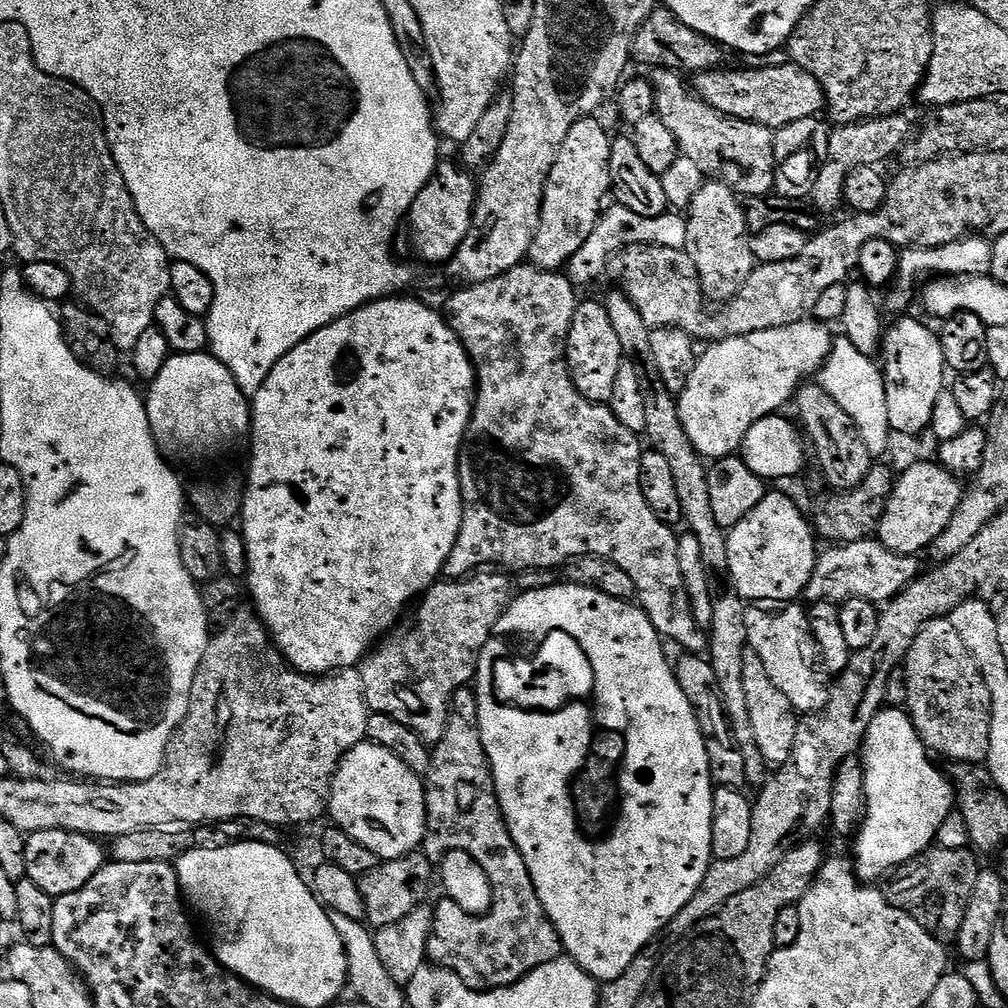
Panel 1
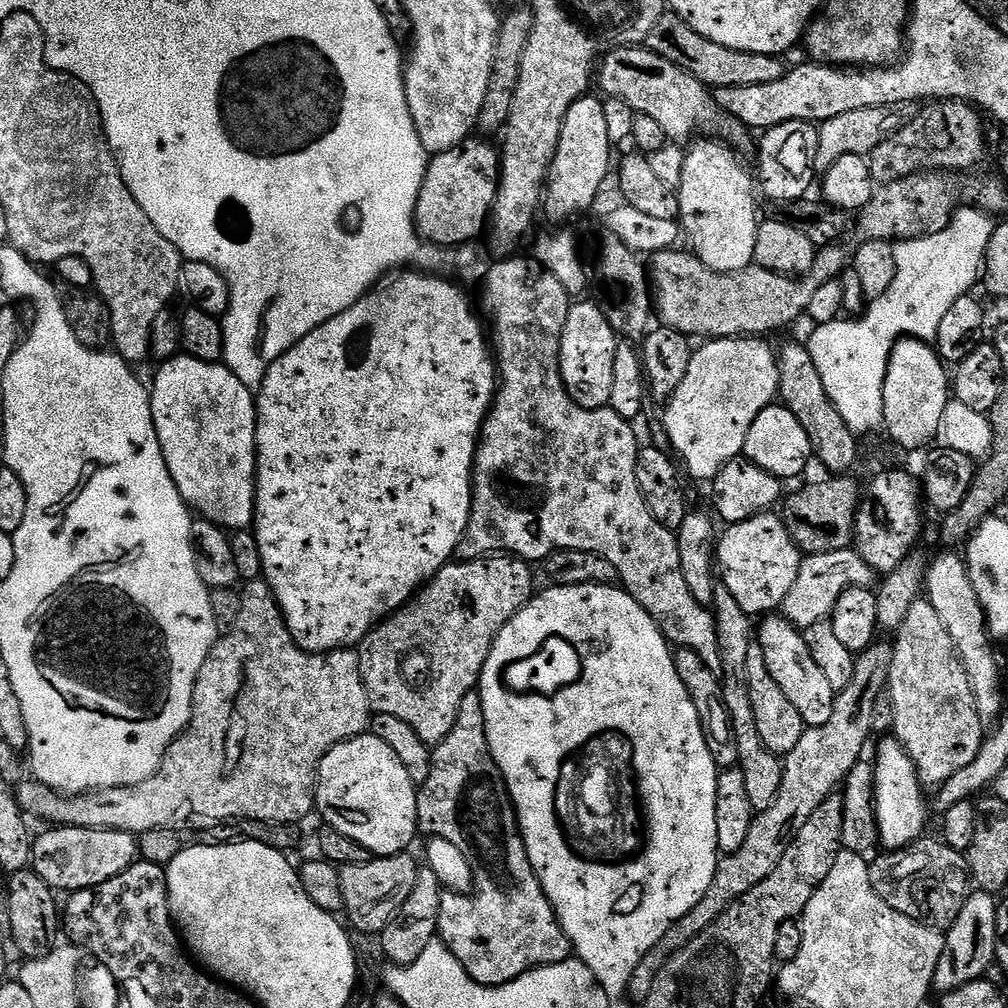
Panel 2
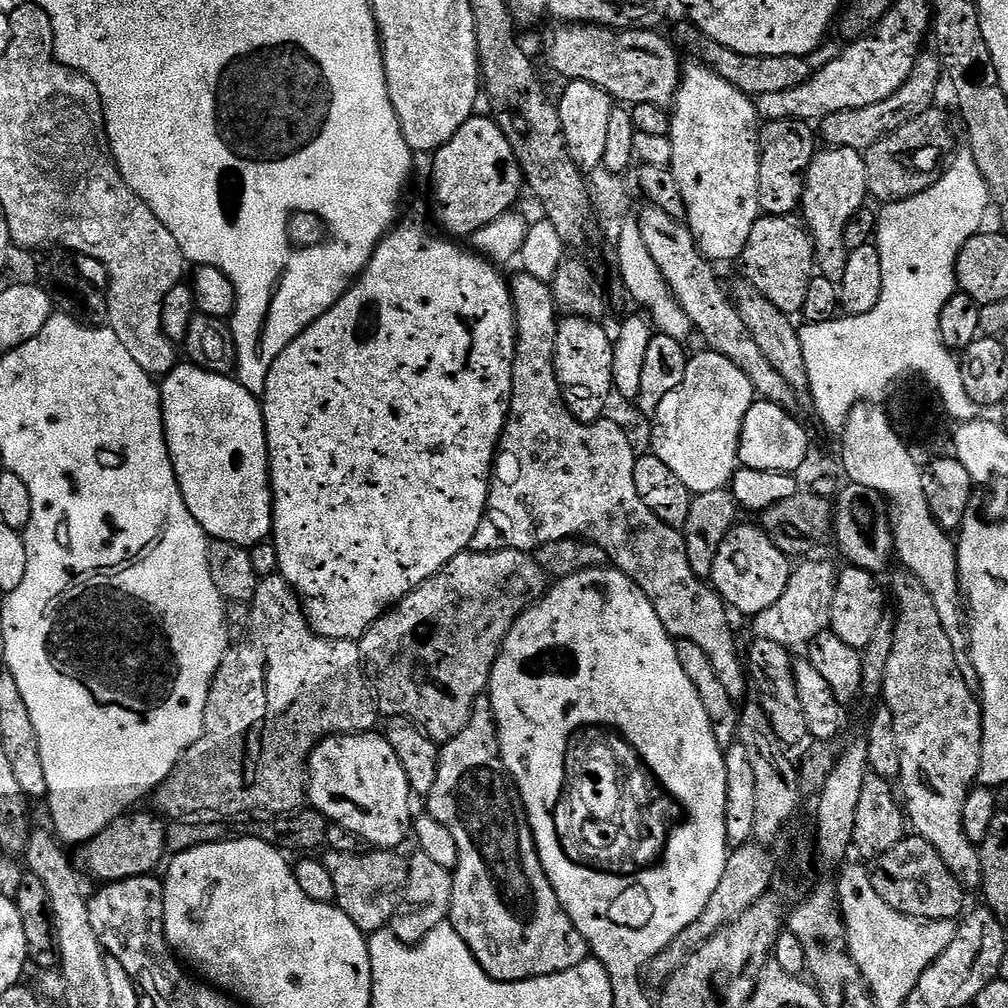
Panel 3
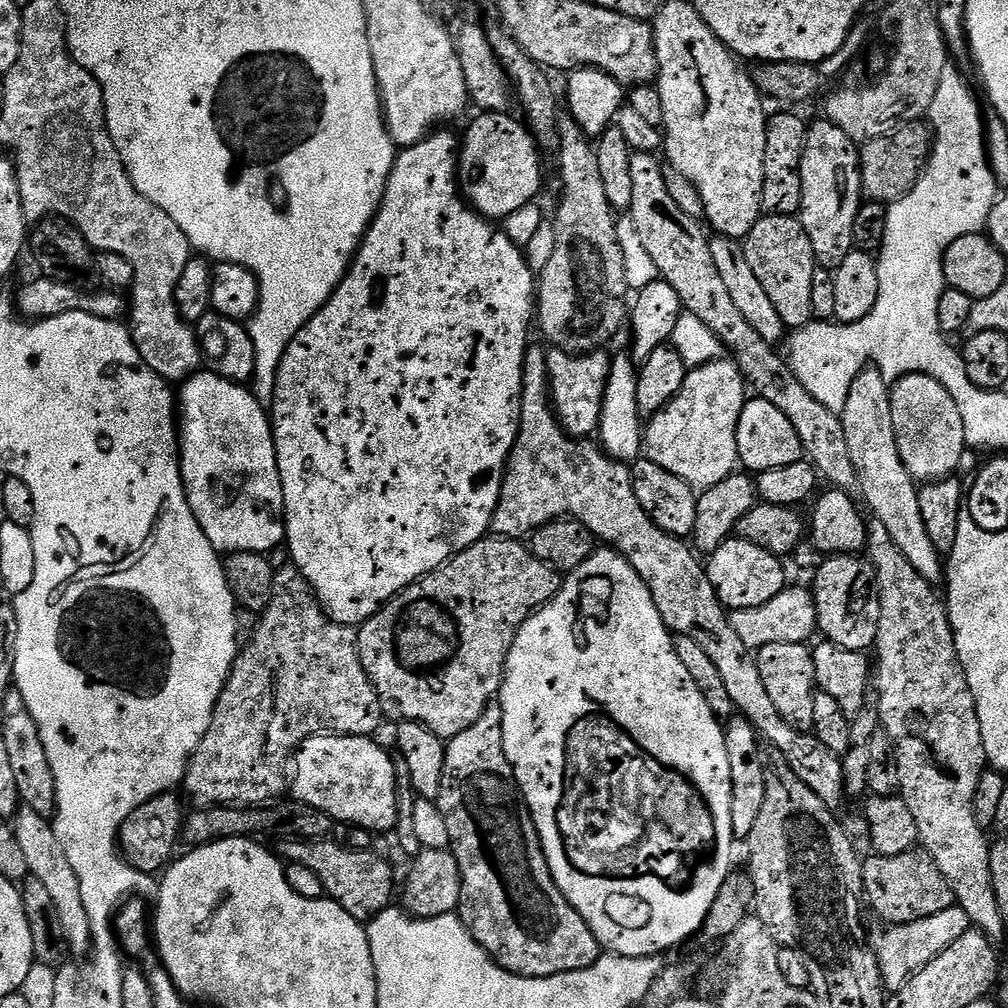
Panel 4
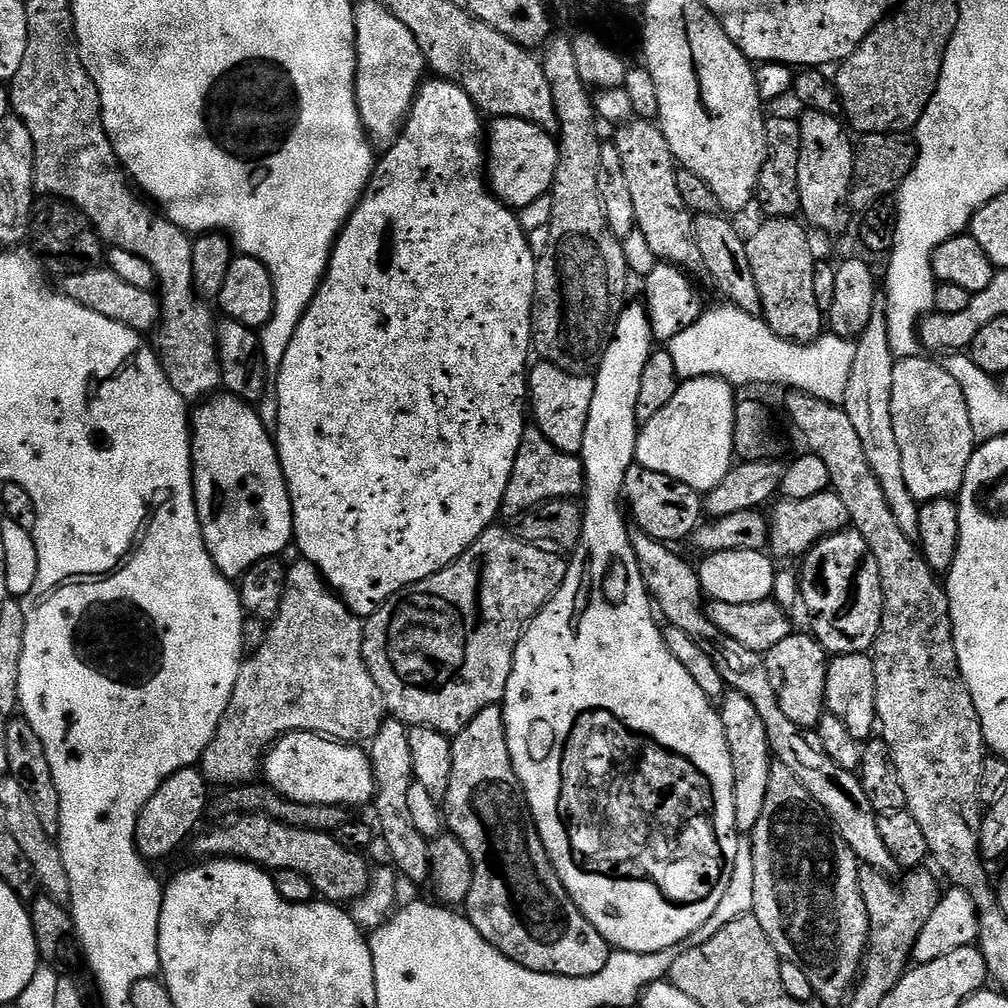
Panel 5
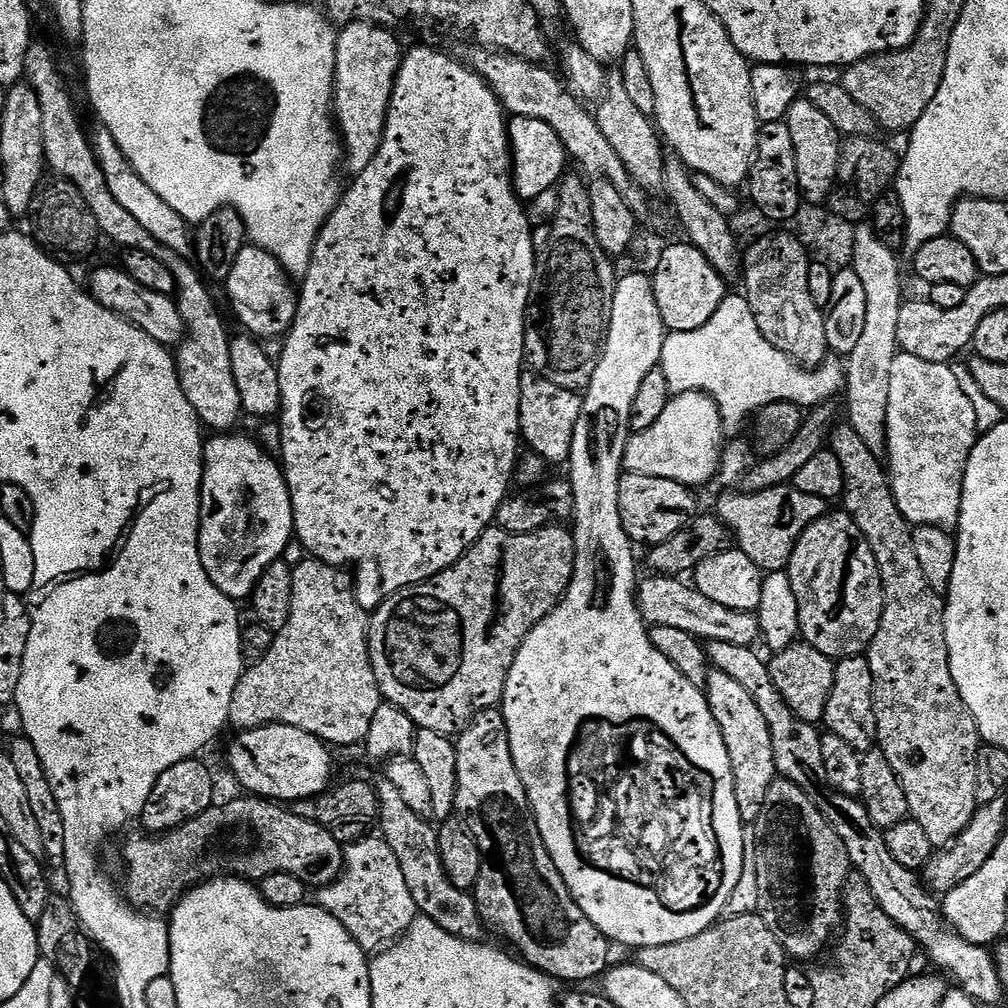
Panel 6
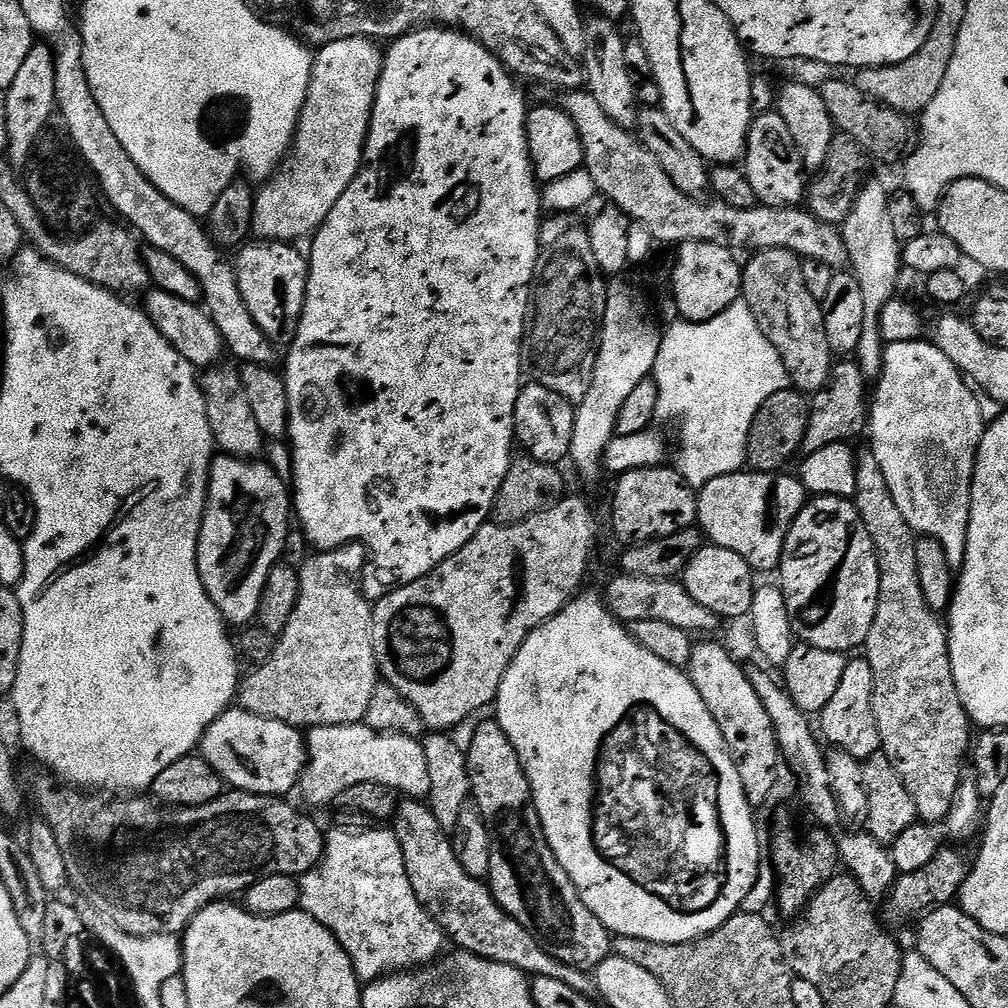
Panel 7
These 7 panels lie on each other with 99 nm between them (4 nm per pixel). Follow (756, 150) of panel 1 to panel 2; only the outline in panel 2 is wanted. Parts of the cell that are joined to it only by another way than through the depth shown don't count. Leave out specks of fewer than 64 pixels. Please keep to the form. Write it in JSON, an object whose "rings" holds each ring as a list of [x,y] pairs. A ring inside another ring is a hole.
{"rings":[[[646,46],[613,48],[599,61],[598,88],[599,84],[605,97],[620,99],[636,114],[650,117],[669,141],[691,141],[695,132],[709,132],[712,135],[709,137],[719,138],[736,150],[748,144],[749,129],[716,105],[713,93],[701,80],[674,66],[674,62],[666,62],[666,58],[654,54]]]}

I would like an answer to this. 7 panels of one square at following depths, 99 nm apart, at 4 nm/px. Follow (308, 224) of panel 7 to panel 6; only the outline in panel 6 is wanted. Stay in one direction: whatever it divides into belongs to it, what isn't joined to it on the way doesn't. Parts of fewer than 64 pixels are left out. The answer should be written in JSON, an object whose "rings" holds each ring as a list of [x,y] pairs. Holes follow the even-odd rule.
{"rings":[[[353,22],[343,25],[336,37],[336,91],[334,119],[342,133],[342,152],[352,174],[366,170],[384,141],[388,107],[400,69],[402,47],[393,33],[379,24]]]}

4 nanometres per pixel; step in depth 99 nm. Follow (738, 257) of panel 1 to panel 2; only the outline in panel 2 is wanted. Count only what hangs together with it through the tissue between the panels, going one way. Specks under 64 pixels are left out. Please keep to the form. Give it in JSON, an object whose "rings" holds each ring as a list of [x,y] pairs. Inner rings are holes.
{"rings":[[[724,142],[693,143],[684,153],[678,183],[678,224],[684,227],[687,247],[713,272],[742,271],[753,263],[756,245],[754,180],[740,165],[735,151]],[[696,144],[696,145],[695,145]],[[736,155],[736,156],[735,156]]]}

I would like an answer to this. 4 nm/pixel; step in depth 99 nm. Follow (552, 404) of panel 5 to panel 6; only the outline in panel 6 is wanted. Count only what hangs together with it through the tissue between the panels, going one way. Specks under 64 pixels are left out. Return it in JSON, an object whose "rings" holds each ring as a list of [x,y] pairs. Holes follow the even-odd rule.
{"rings":[[[531,370],[520,377],[520,434],[525,445],[528,444],[535,455],[541,456],[549,465],[567,465],[572,449],[574,426],[578,426],[582,400],[577,393],[562,390],[546,378]]]}

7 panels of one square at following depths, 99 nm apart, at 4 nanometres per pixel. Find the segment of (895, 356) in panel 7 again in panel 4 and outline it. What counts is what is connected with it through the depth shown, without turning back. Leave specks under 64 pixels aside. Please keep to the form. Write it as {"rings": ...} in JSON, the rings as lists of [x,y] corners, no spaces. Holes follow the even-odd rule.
{"rings":[[[910,374],[891,385],[892,425],[898,454],[913,481],[931,482],[951,477],[966,453],[964,423],[950,394],[937,380]]]}

